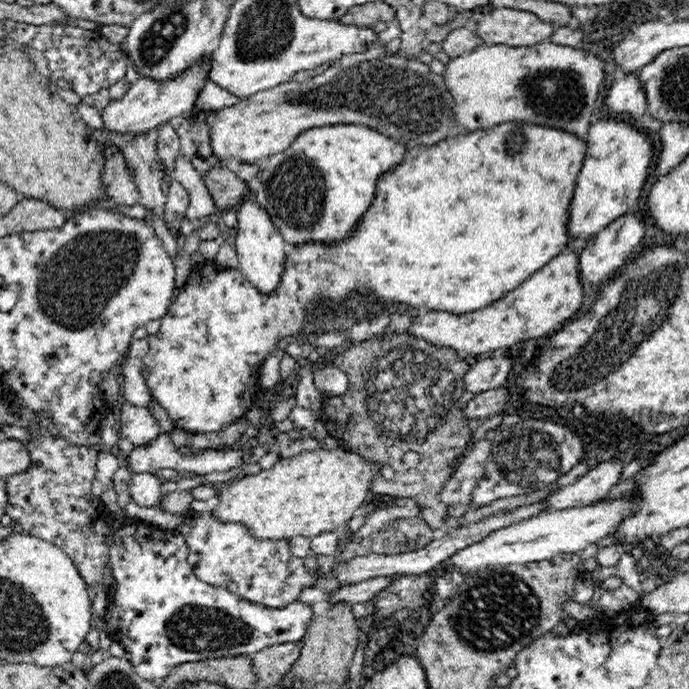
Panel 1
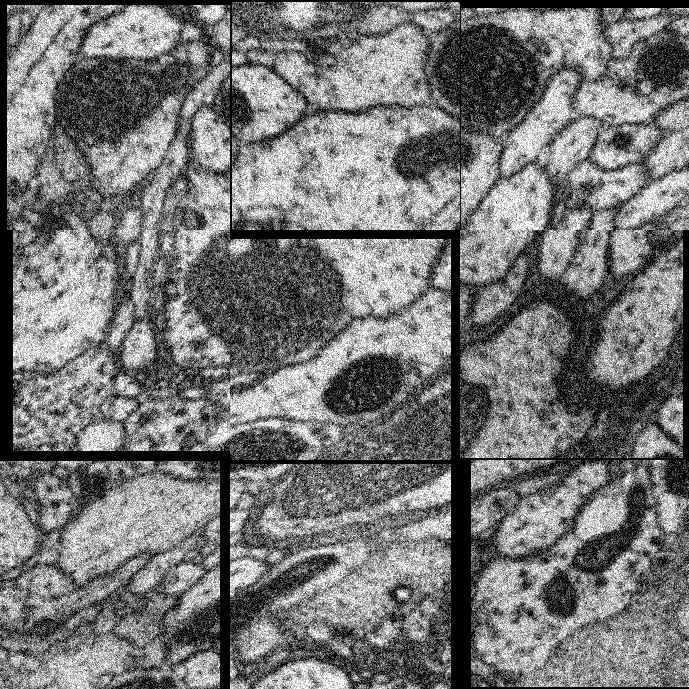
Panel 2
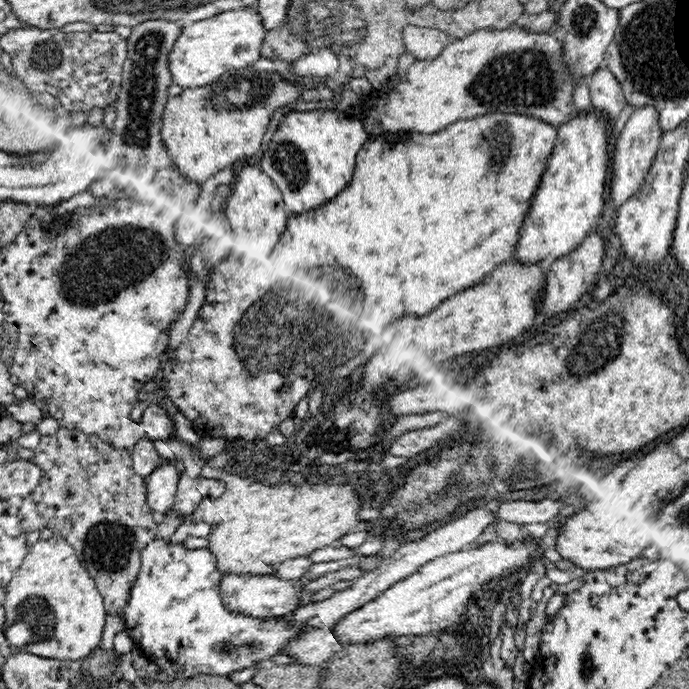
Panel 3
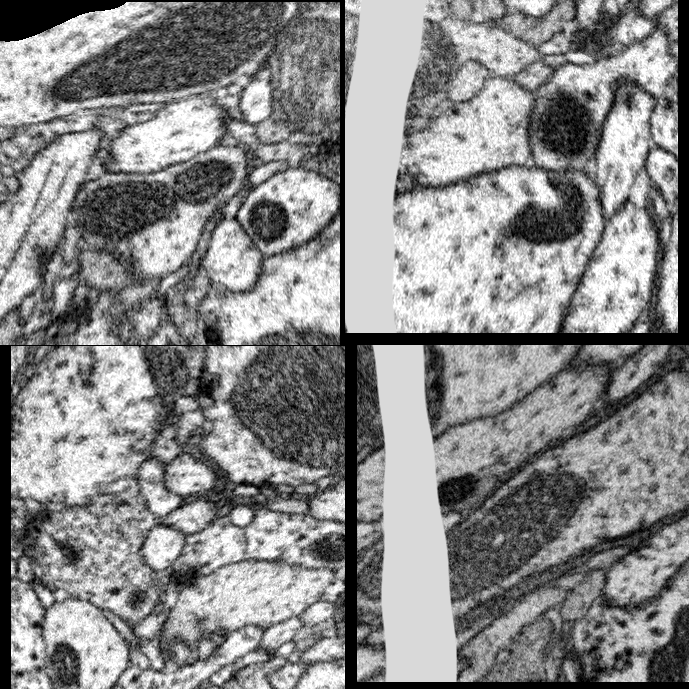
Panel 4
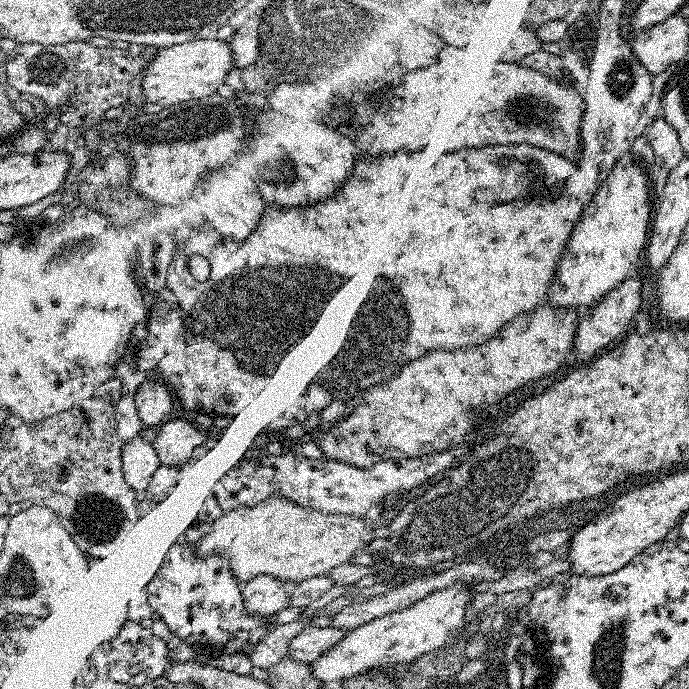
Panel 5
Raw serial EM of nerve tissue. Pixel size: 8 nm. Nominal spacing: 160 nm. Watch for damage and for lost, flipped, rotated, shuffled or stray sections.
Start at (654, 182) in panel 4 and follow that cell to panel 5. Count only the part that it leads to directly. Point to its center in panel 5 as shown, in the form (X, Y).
(668, 151)

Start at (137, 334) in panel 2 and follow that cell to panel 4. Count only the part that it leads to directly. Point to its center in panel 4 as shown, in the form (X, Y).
(192, 478)

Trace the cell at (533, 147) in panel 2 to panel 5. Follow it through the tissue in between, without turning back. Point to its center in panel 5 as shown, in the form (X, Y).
(621, 87)

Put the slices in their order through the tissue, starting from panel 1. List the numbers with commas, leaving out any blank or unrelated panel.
1, 3, 5, 4, 2

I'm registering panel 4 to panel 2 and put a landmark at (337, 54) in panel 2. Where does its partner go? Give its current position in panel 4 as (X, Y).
(425, 127)

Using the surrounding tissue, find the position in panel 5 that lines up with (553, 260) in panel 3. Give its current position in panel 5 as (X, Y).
(609, 280)

